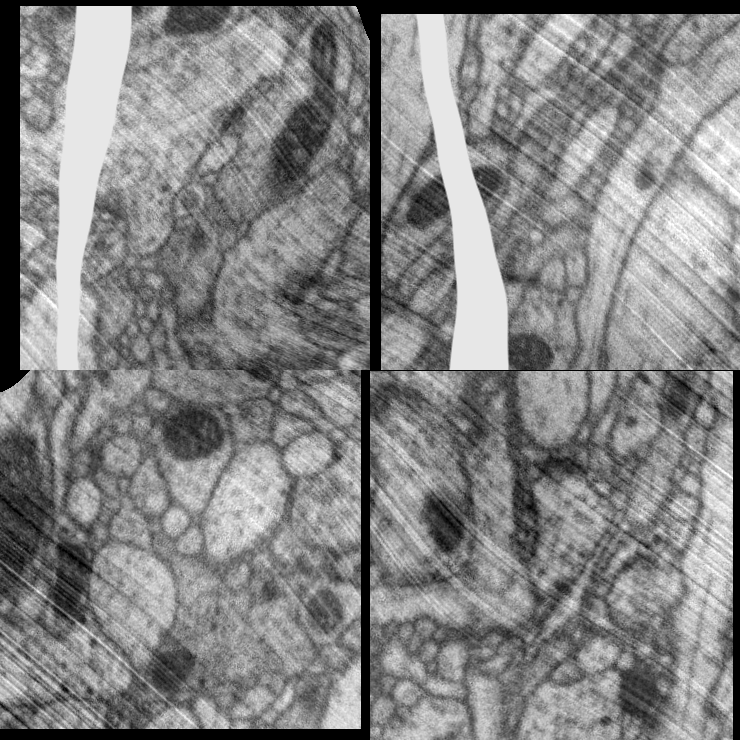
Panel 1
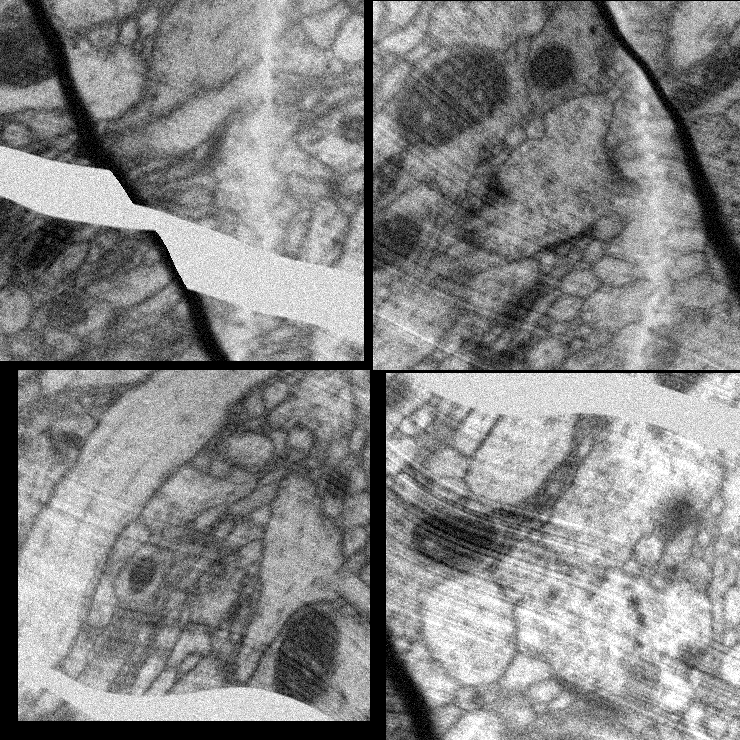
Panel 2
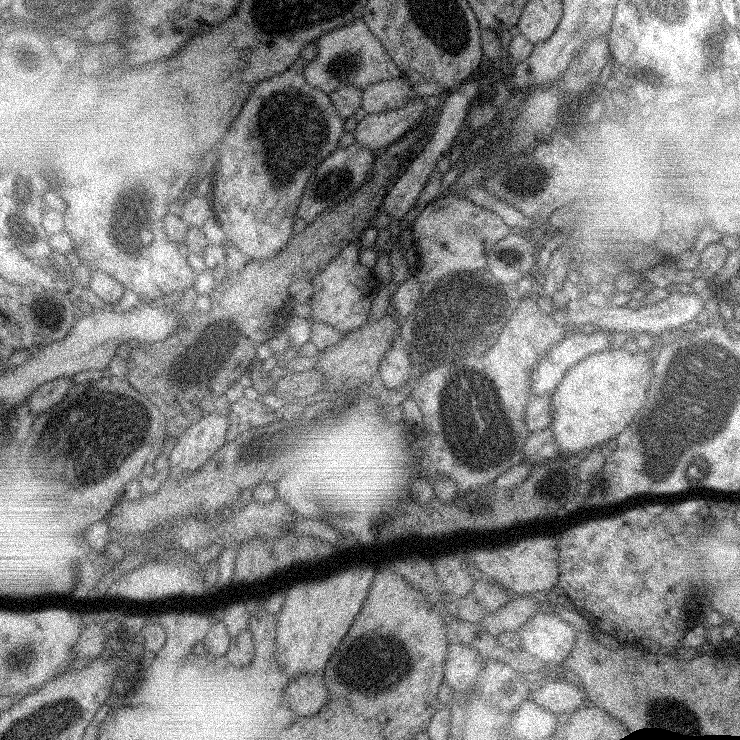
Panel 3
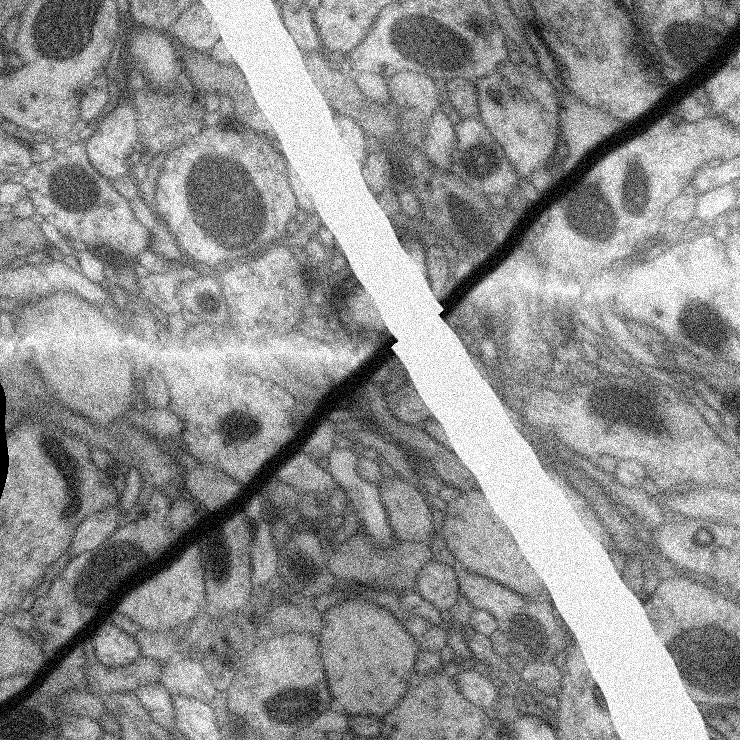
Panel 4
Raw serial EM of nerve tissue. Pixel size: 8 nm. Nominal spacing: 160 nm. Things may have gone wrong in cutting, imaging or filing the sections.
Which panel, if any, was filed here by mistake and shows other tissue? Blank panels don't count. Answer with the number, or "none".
none

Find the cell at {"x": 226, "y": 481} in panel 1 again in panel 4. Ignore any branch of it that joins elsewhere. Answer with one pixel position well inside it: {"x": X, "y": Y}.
{"x": 371, "y": 663}

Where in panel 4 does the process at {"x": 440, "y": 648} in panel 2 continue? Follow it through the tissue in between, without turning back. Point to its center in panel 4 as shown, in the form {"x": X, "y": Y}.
{"x": 160, "y": 582}

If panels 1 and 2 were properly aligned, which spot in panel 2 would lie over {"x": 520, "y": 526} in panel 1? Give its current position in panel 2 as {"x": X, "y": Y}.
{"x": 247, "y": 609}

